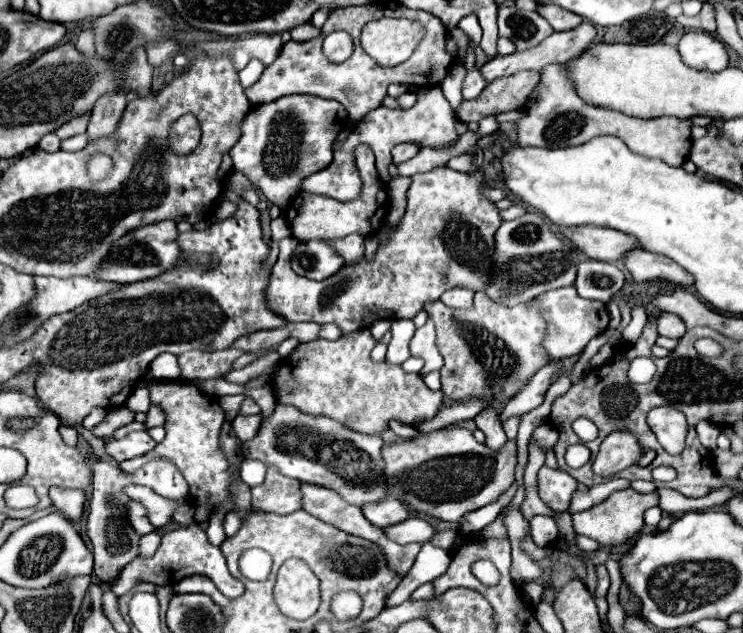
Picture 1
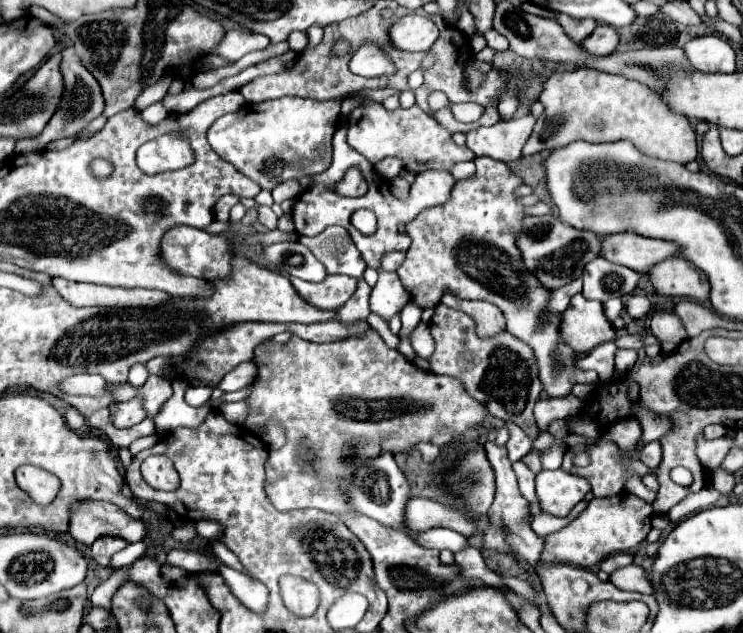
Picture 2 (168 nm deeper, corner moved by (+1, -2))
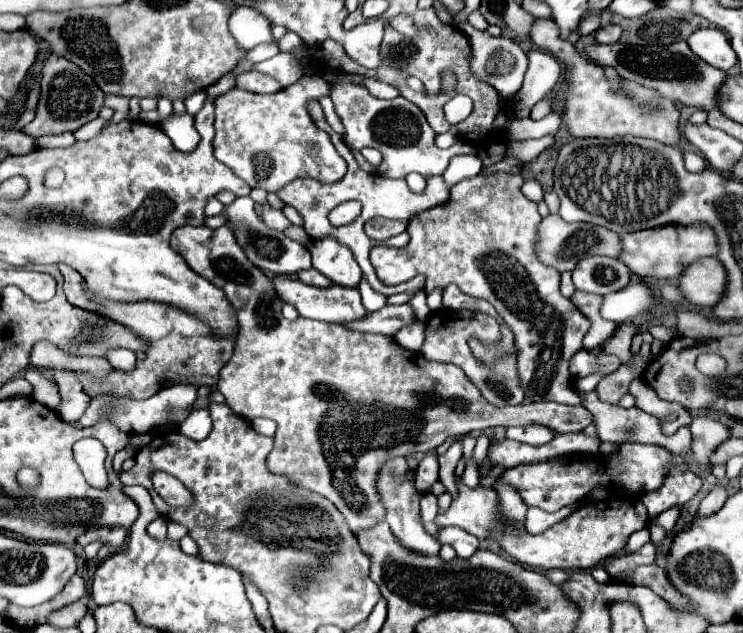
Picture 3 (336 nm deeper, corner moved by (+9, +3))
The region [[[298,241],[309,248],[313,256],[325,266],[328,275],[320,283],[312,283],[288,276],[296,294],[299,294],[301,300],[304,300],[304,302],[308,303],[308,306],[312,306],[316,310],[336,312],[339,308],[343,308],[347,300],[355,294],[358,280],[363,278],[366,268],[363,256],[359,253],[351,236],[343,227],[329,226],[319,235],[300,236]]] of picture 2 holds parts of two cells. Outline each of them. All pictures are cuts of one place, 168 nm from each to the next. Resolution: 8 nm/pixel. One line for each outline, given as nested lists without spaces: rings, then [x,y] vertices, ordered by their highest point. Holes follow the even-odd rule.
[[[329,226],[319,235],[300,236],[298,241],[309,248],[328,274],[363,278],[366,263],[345,228]]]
[[[328,274],[320,283],[303,281],[293,276],[288,278],[299,298],[320,311],[336,312],[343,308],[347,300],[355,294],[358,285],[357,279],[340,274]]]

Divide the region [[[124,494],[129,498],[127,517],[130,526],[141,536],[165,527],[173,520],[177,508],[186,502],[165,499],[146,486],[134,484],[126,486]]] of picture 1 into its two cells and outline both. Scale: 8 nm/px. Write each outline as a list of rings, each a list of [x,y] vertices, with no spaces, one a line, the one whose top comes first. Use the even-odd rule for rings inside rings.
[[[134,484],[126,486],[124,494],[128,496],[129,500],[137,501],[146,508],[148,520],[156,531],[171,522],[174,512],[181,504],[186,502],[186,500],[172,501],[165,499],[146,486]]]
[[[137,501],[127,503],[127,517],[132,529],[141,536],[155,532],[155,527],[148,520],[146,508]]]

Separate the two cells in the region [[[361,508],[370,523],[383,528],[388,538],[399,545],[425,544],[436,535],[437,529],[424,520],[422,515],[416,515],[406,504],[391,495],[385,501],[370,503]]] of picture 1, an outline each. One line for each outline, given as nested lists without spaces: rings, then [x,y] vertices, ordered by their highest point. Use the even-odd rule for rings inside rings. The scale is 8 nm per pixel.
[[[389,495],[385,501],[370,503],[361,507],[364,517],[376,527],[387,528],[406,521],[409,517],[416,515],[413,510],[398,498]]]
[[[422,515],[409,517],[406,521],[383,528],[383,530],[388,538],[399,543],[399,545],[425,544],[432,540],[437,531],[428,521],[422,518]]]

